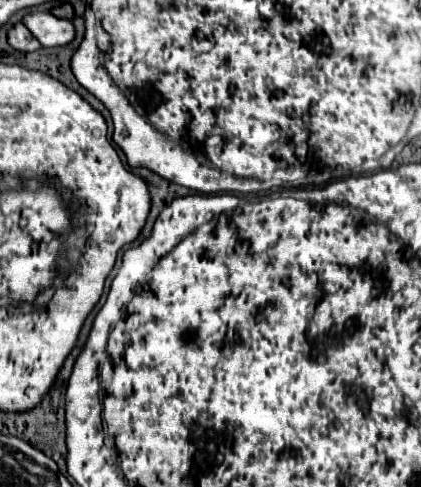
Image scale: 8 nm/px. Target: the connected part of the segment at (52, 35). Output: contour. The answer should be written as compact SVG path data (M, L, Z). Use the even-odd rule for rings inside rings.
M51 12L27 14L23 22L43 46L65 46L75 38L73 22L57 18Z

